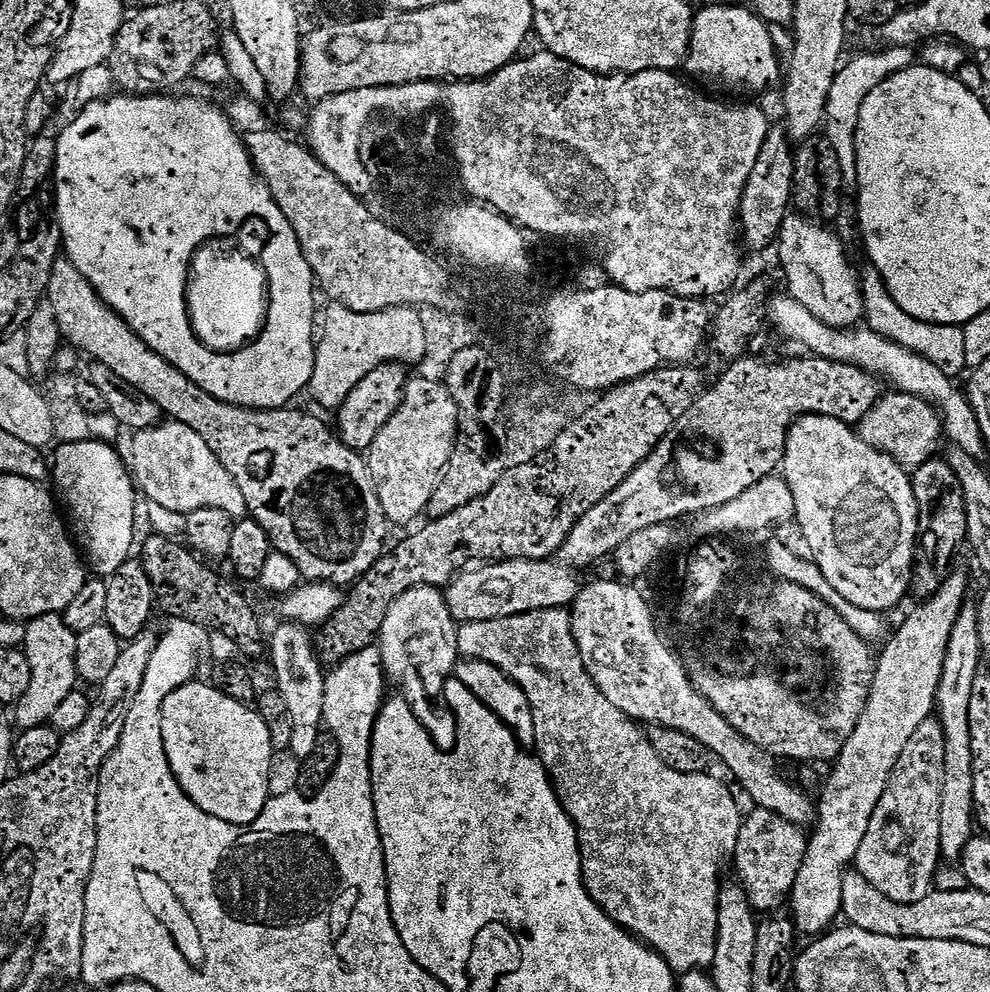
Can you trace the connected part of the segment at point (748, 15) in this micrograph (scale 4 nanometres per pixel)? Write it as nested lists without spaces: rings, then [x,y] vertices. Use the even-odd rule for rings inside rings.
[[[730,2],[726,6],[699,9],[692,22],[692,41],[688,46],[688,58],[682,65],[683,71],[697,76],[705,84],[705,89],[713,88],[708,89],[713,93],[729,92],[732,98],[755,97],[752,96],[755,92],[764,92],[772,84],[772,36],[768,31],[769,25],[748,6],[735,8],[735,3]]]

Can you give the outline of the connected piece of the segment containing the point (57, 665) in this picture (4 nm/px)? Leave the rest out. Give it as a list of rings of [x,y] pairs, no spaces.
[[[63,615],[39,616],[37,620],[27,621],[24,629],[22,651],[28,655],[32,674],[30,690],[14,705],[16,720],[21,729],[38,728],[51,721],[54,710],[66,699],[66,694],[77,691],[76,673],[77,633],[72,631]]]

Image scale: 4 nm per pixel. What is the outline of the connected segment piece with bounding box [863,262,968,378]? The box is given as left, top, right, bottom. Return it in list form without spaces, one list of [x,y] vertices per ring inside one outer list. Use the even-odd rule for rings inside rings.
[[[870,262],[864,266],[868,270],[868,301],[864,303],[863,315],[866,324],[868,320],[867,327],[880,336],[885,336],[887,340],[893,340],[898,346],[934,362],[934,366],[938,366],[942,374],[953,378],[959,377],[959,372],[968,368],[963,327],[955,324],[922,322],[906,314],[906,310],[902,310],[902,306],[898,306],[898,302],[894,302],[894,298],[888,293],[888,287],[885,286],[884,279],[878,274],[875,266]]]

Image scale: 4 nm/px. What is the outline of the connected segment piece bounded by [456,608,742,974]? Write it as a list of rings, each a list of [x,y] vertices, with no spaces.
[[[547,608],[537,612],[518,614],[510,618],[494,618],[490,622],[470,622],[464,624],[456,633],[456,651],[461,657],[473,660],[484,660],[495,668],[500,668],[526,694],[532,707],[532,717],[536,734],[534,737],[535,751],[551,776],[556,795],[568,812],[568,816],[576,823],[580,834],[580,857],[584,871],[584,885],[594,903],[605,912],[615,924],[644,941],[662,957],[672,968],[673,973],[685,974],[707,969],[714,962],[716,953],[716,935],[718,934],[718,906],[720,905],[720,867],[733,855],[739,840],[742,811],[736,805],[736,796],[716,776],[707,776],[704,772],[679,772],[662,762],[662,758],[654,750],[649,733],[637,721],[632,720],[606,694],[602,692],[588,675],[584,660],[577,651],[576,635],[573,632],[572,617],[563,608]]]

